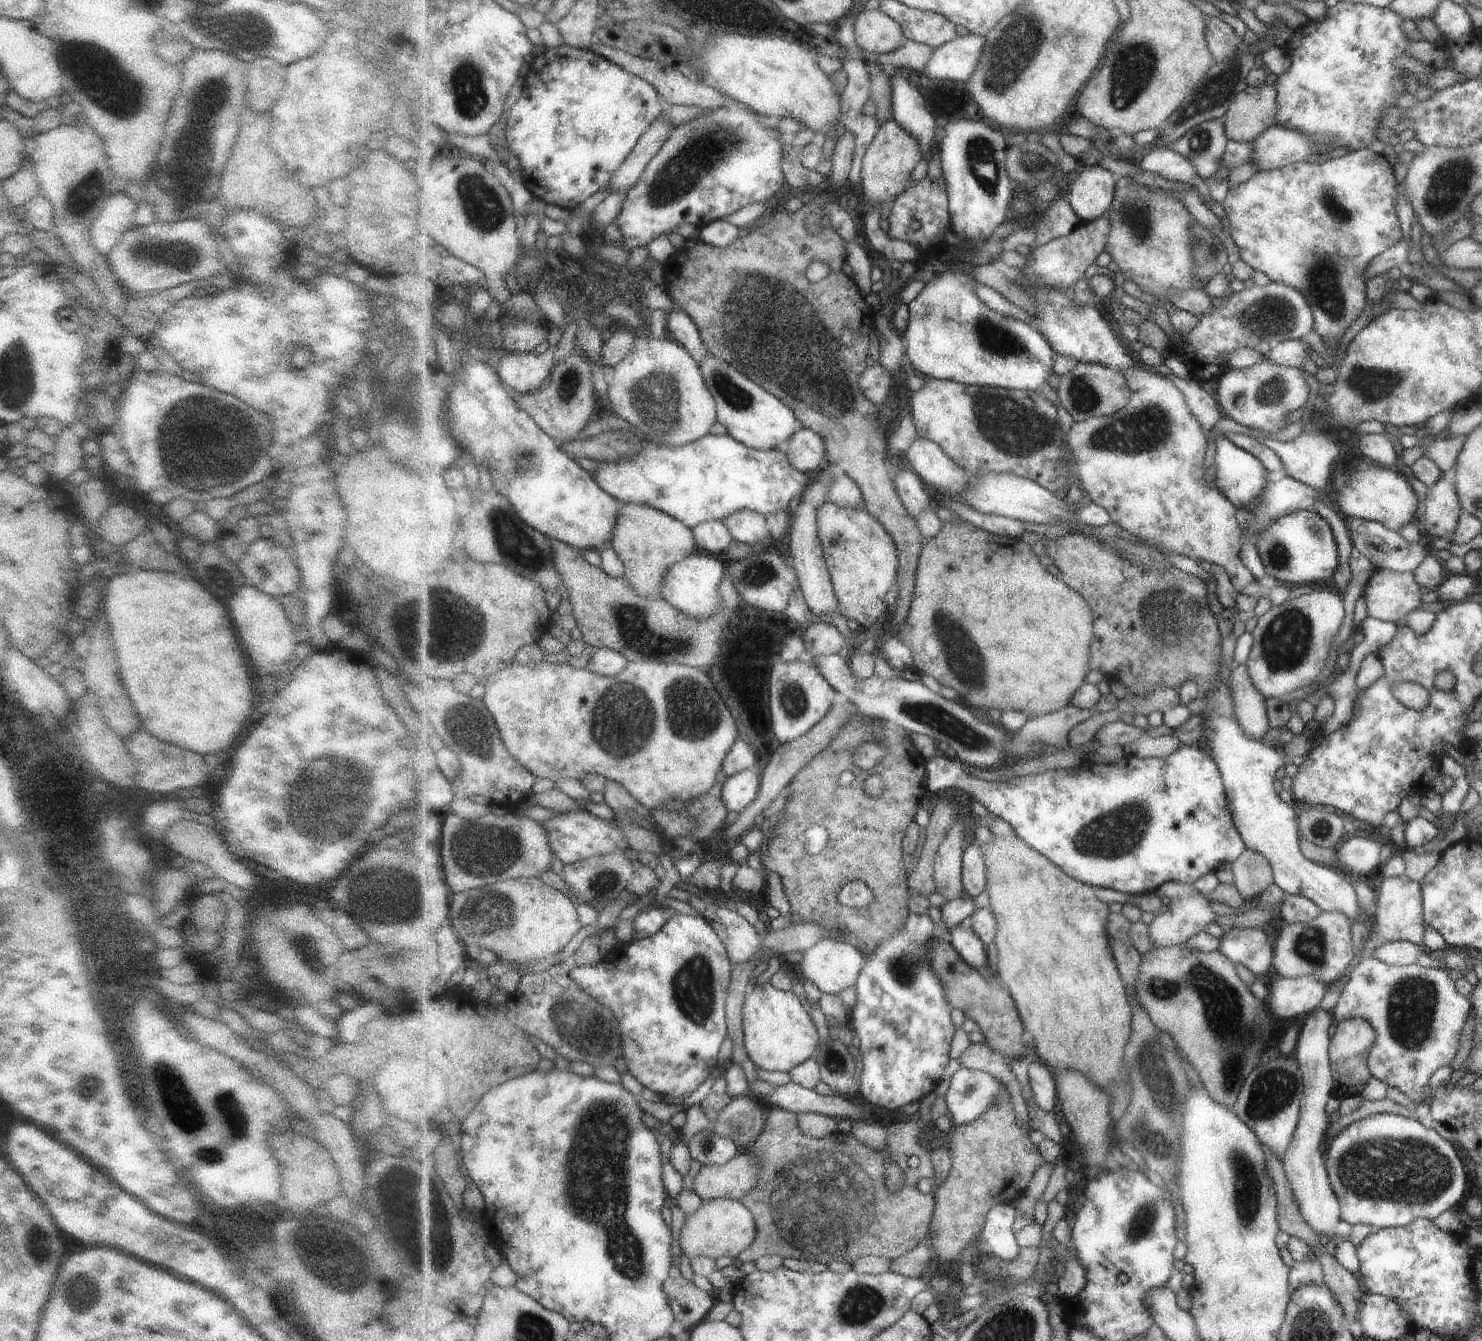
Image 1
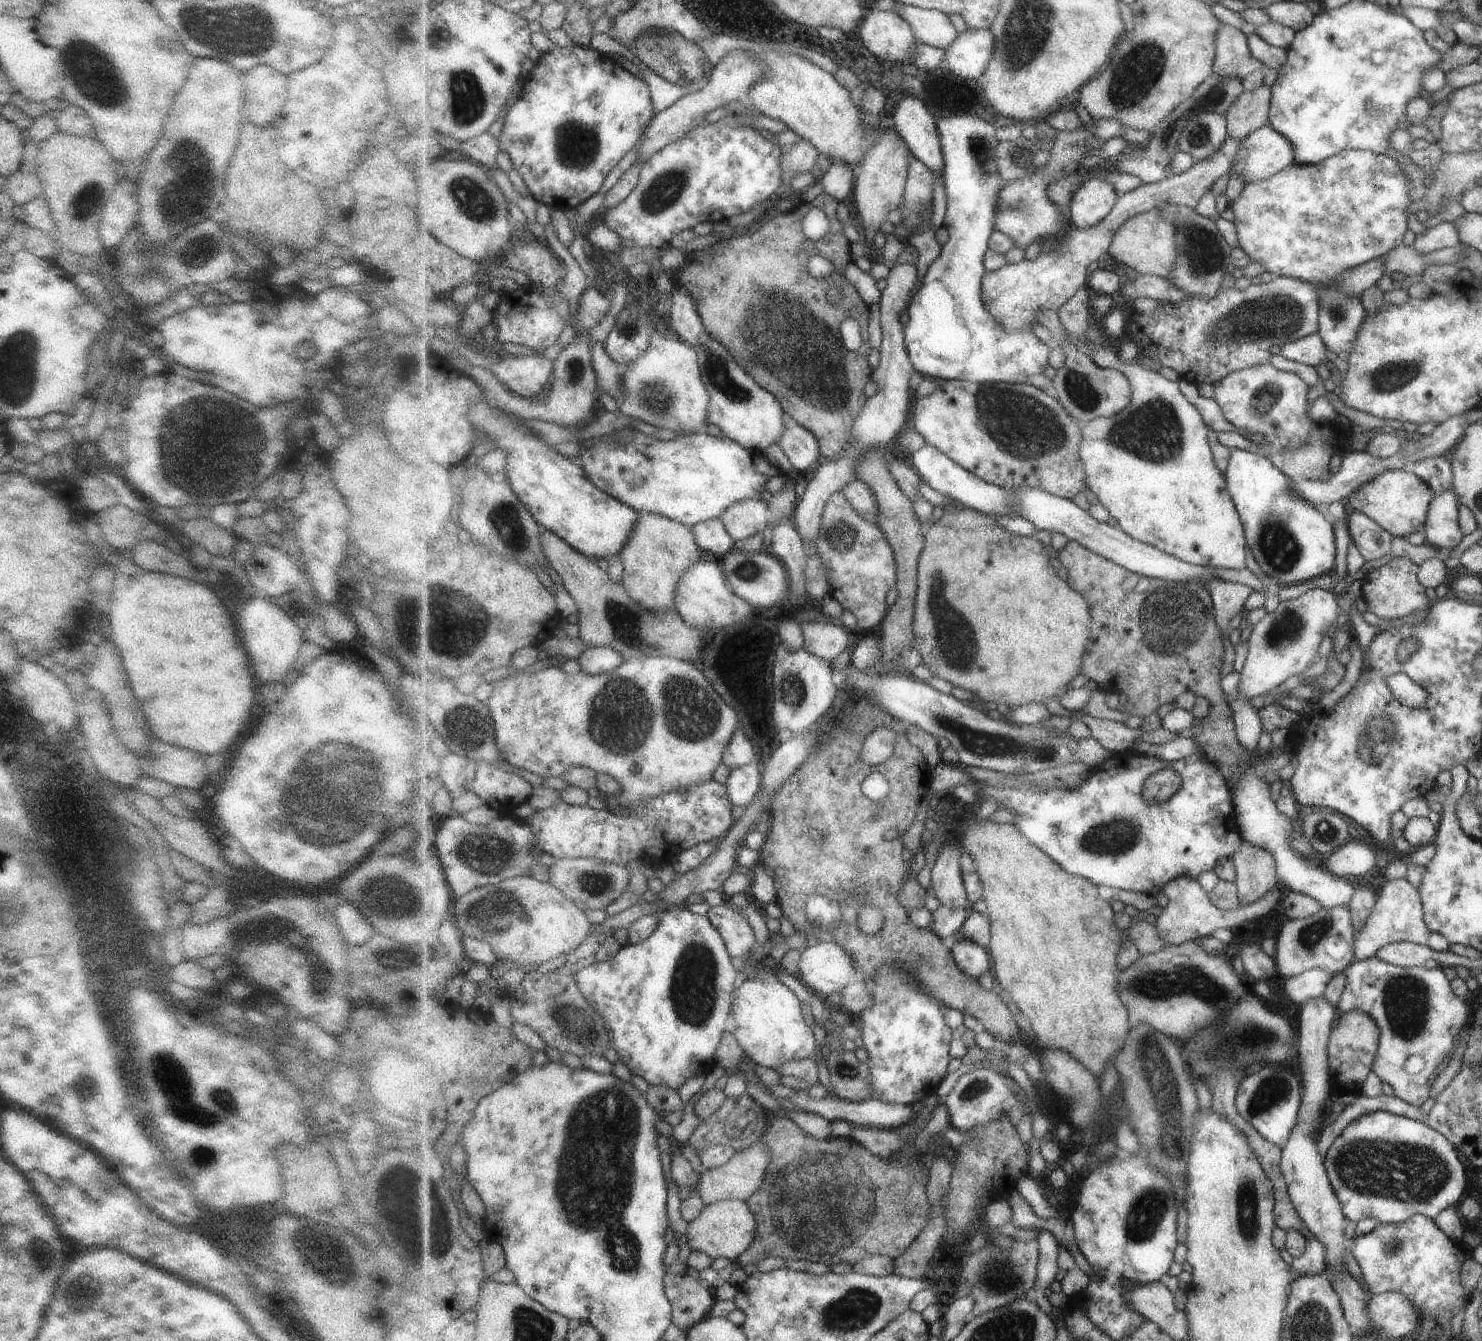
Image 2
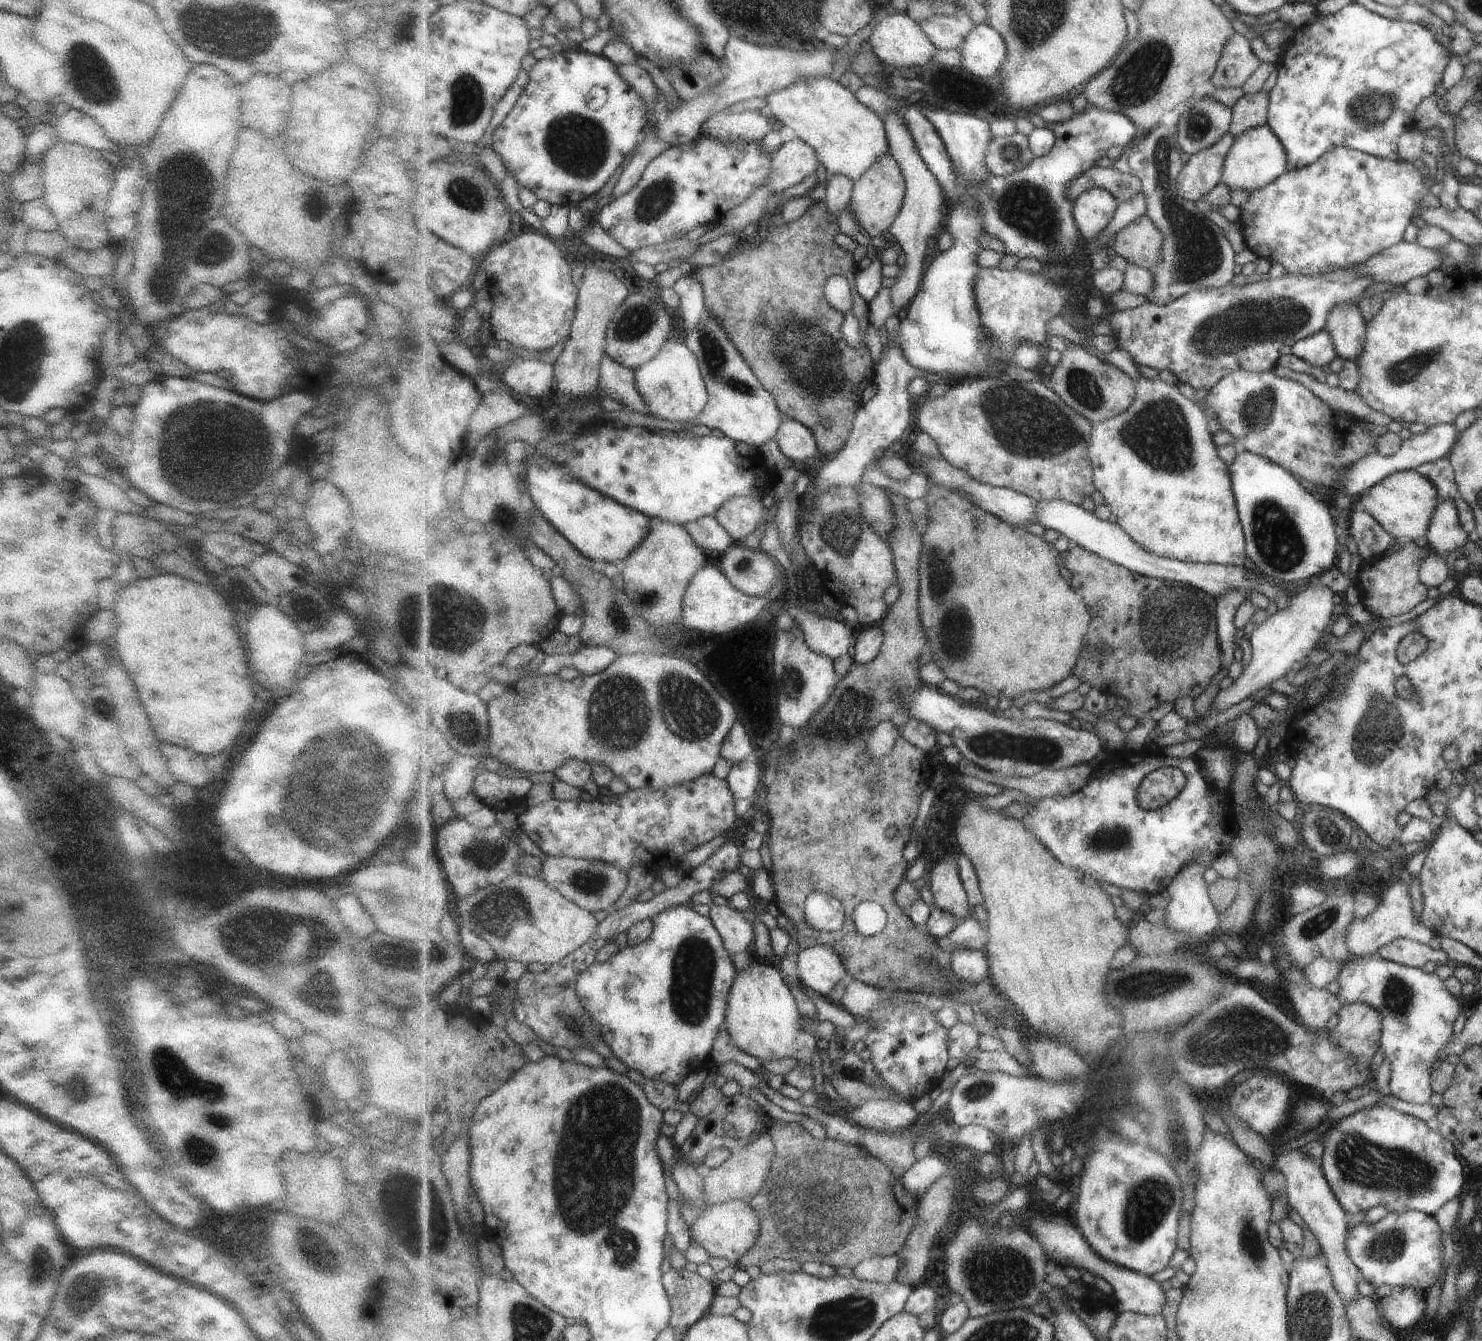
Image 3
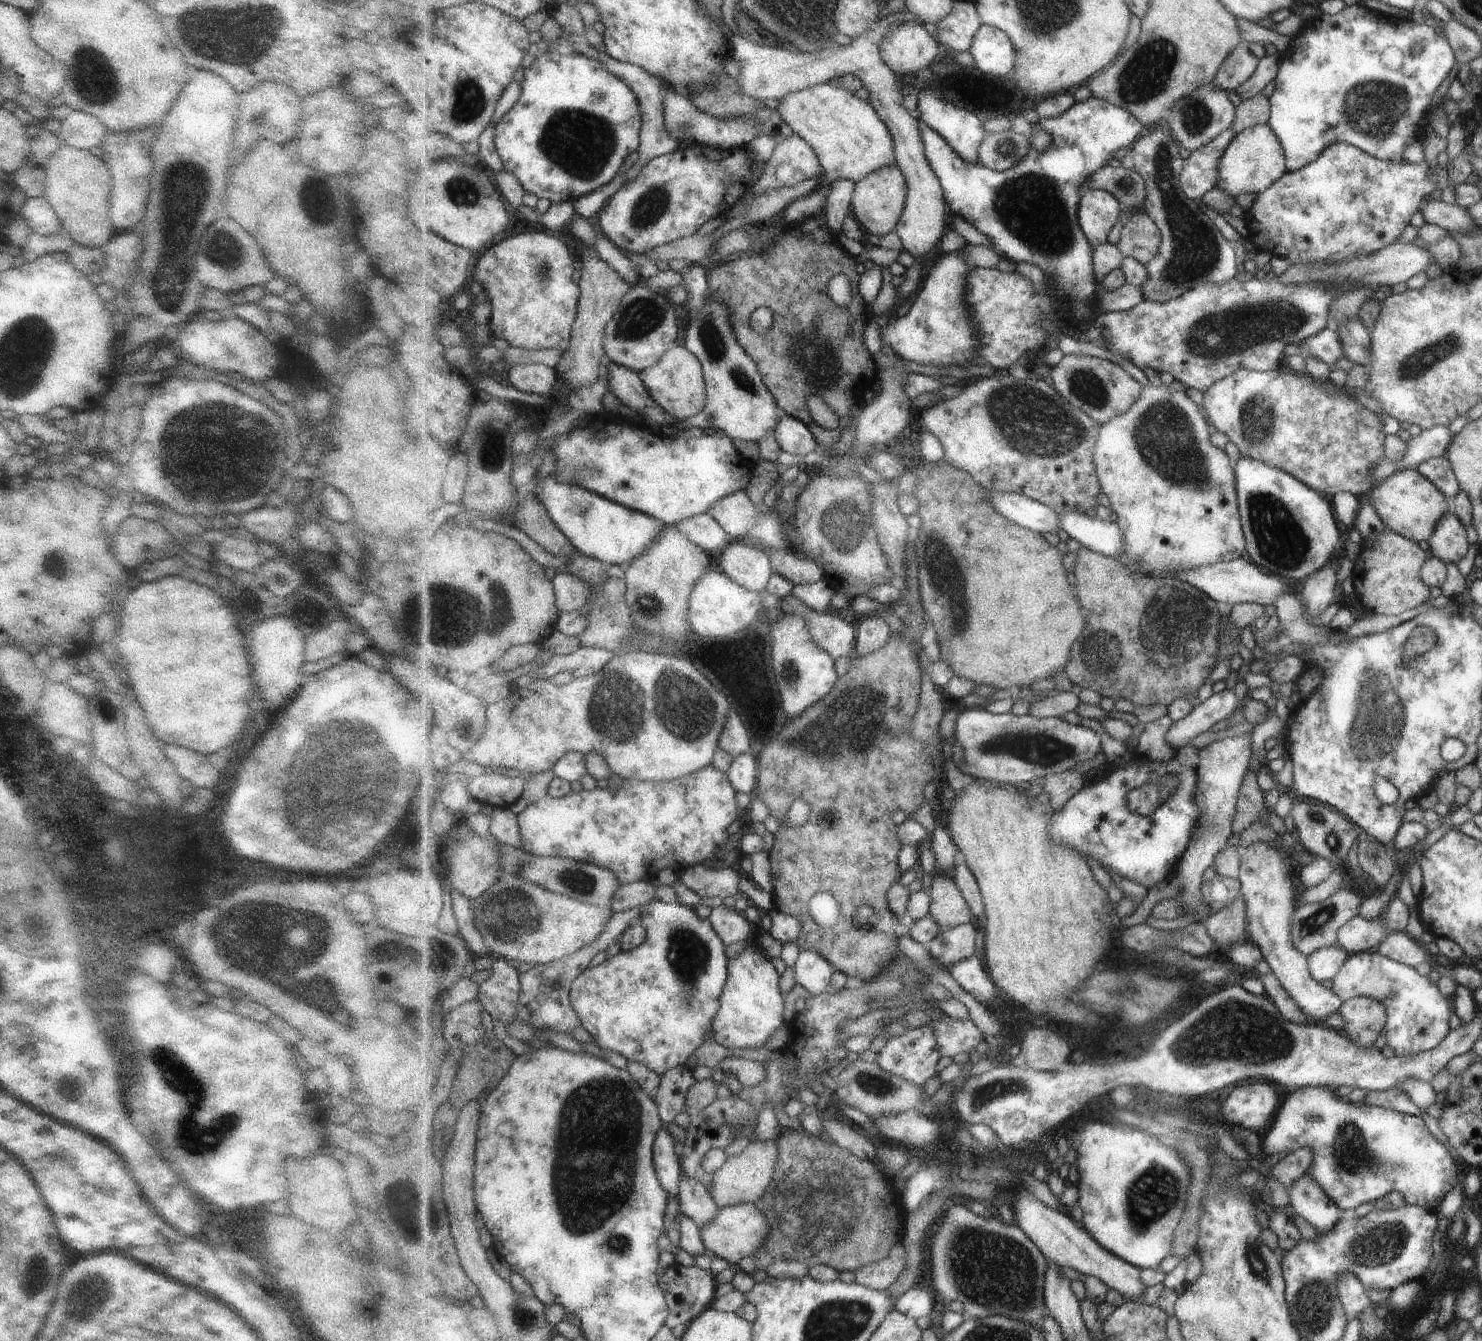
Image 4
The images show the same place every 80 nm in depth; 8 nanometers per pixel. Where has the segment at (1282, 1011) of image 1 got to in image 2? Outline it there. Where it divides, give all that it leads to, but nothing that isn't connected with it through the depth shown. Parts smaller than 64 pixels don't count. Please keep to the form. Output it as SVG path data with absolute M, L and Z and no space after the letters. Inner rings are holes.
M1321 968L1307 970L1285 981L1283 984L1283 995L1300 1009L1305 1006L1305 1002L1321 998L1331 978L1332 976L1329 976Z

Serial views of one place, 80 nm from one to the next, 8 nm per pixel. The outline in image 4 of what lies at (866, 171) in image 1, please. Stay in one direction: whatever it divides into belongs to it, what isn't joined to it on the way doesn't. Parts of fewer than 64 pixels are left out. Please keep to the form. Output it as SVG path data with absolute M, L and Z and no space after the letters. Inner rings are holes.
M898 165L883 167L872 172L859 182L852 196L852 212L864 233L873 233L879 237L895 232L908 200L908 180Z

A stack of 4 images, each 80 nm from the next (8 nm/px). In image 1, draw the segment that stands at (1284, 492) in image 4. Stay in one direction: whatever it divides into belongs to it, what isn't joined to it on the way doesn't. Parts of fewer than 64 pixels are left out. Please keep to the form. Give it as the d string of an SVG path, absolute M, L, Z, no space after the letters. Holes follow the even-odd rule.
M1226 434L1218 435L1213 439L1215 454L1213 455L1213 466L1215 470L1214 483L1224 496L1229 498L1233 504L1237 504L1241 510L1245 510L1257 500L1257 496L1267 486L1267 468L1261 460L1252 456L1249 452L1236 446ZM1297 510L1257 534L1256 549L1266 574L1289 586L1325 584L1337 568L1335 538L1329 524L1313 511Z

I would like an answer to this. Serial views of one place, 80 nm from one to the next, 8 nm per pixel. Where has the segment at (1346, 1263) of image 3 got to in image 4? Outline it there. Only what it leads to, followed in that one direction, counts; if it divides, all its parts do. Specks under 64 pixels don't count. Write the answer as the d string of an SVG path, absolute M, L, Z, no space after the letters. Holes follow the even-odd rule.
M1302 1174L1291 1186L1285 1188L1290 1198L1289 1209L1313 1225L1317 1232L1325 1234L1341 1219L1342 1210L1321 1190L1319 1184ZM1340 1273L1338 1275L1336 1291L1347 1319L1358 1318L1358 1314L1371 1304L1369 1298L1365 1295L1363 1285L1351 1273Z

